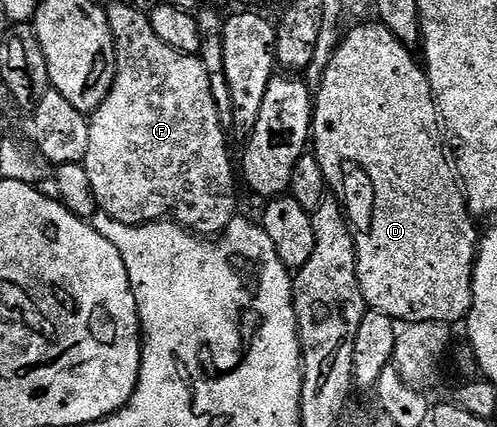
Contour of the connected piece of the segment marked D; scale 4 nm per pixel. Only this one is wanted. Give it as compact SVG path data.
M371 23L349 27L322 70L320 89L314 92L310 148L322 166L322 174L326 174L331 195L343 204L352 225L356 273L365 305L395 322L452 326L472 309L477 221L468 210L464 189L446 151L427 71L417 57L412 57L413 49L398 42L385 24Z

